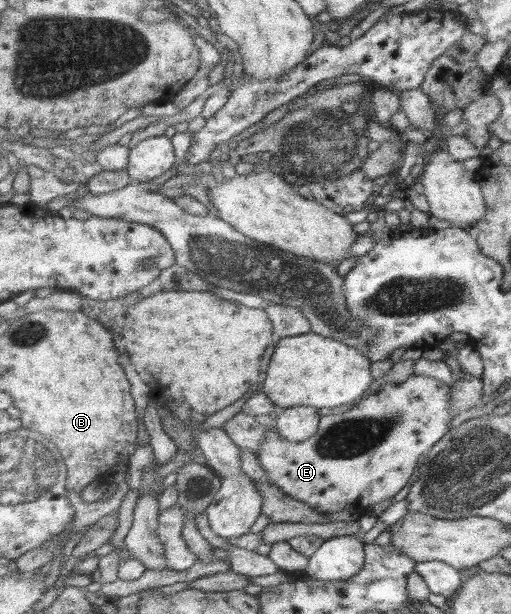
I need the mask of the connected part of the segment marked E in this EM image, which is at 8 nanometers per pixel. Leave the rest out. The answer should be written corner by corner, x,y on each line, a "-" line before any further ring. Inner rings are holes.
415,374
401,384
385,383
378,392
364,398
346,413
322,416
320,431
305,442
285,440
274,420
267,425
267,442
258,454
259,459
270,474
272,482
289,496
309,503
322,513
348,510
358,517
359,510
395,498
411,482
419,458
433,451
448,435
454,417
451,388
453,386
439,378

